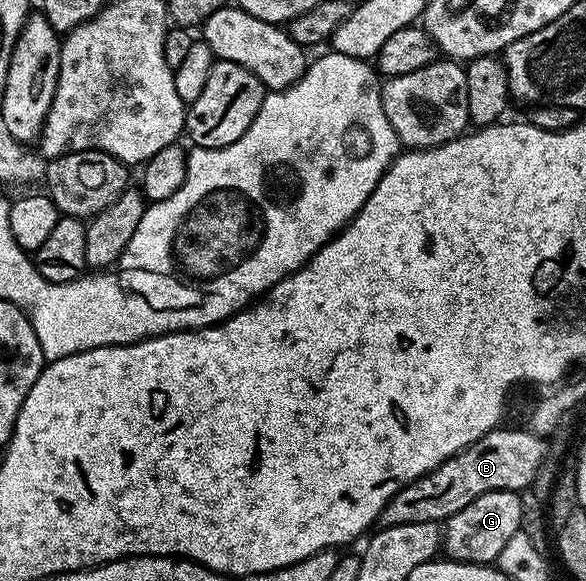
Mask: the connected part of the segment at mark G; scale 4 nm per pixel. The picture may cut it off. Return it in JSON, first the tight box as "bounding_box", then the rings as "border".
{"bounding_box":[442,491,522,565],"border":[[[490,491],[486,495],[478,495],[474,503],[469,503],[467,507],[462,507],[454,515],[450,515],[448,520],[442,525],[442,549],[449,561],[461,561],[467,565],[492,565],[496,557],[506,547],[509,539],[514,539],[522,529],[522,503],[520,493],[510,491]]]}

